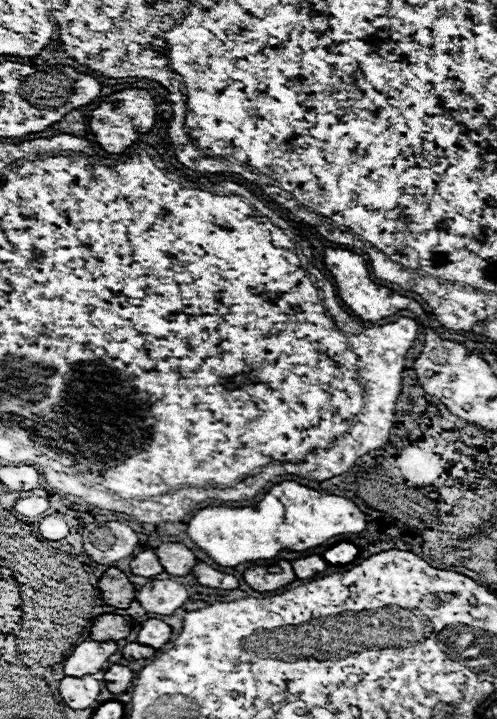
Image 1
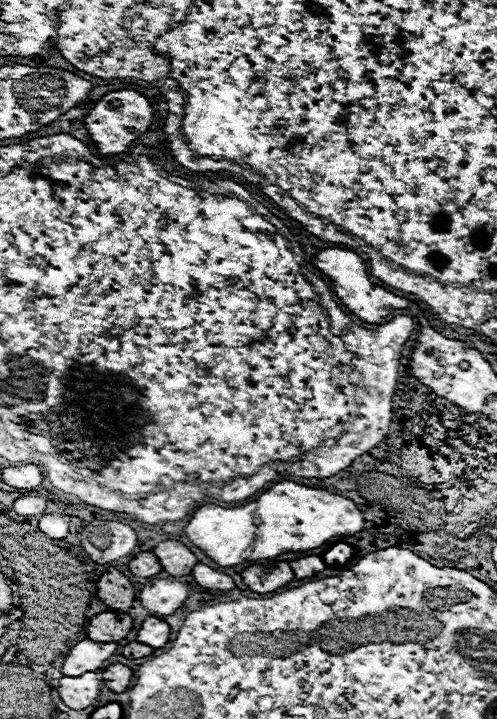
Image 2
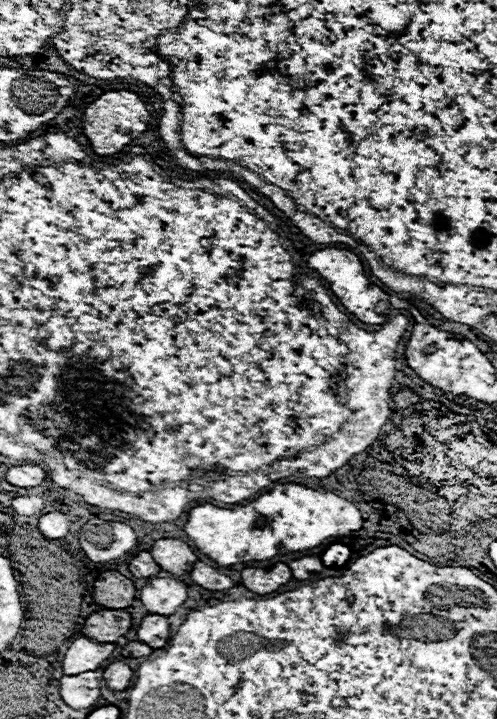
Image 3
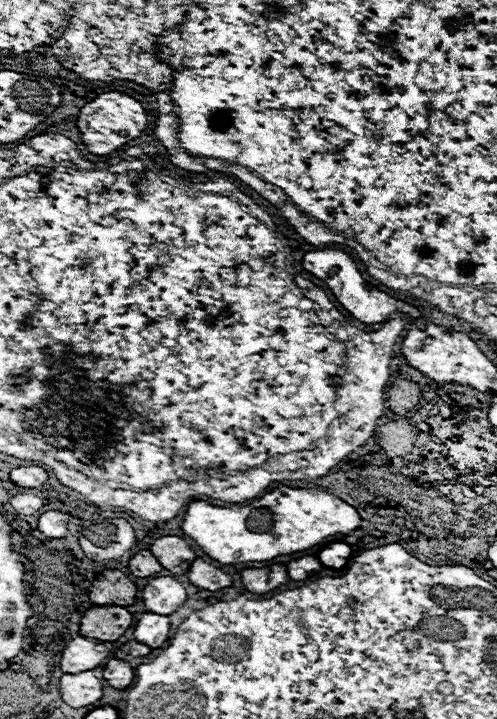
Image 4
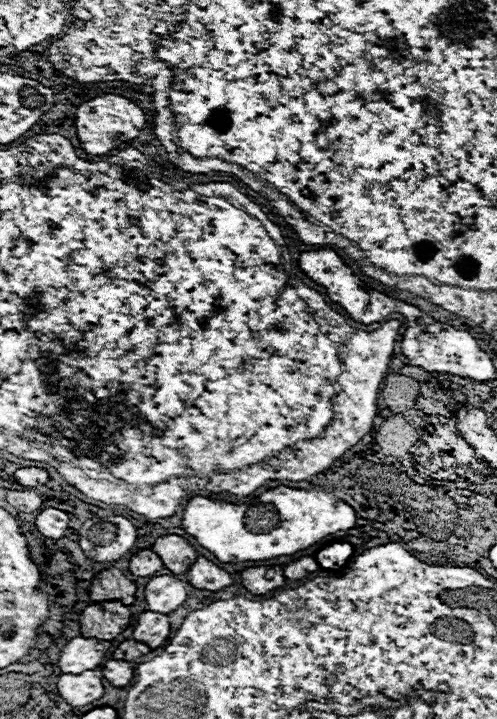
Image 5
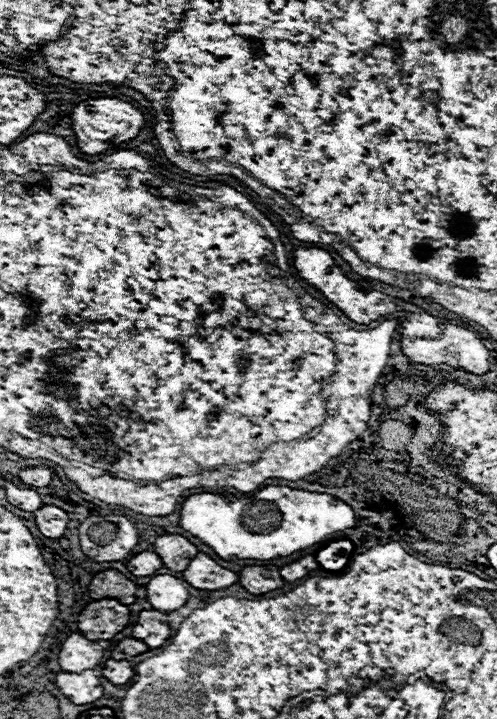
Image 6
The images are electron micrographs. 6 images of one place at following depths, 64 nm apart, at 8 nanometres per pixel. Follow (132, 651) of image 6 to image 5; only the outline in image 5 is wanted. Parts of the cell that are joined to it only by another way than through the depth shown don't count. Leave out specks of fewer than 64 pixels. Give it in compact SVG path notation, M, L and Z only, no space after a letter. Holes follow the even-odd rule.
M126 640L126 642L122 642L122 644L114 650L112 658L120 658L120 660L126 660L126 662L132 662L132 660L136 660L138 656L144 656L144 654L148 654L148 652L150 652L150 648L148 648L146 644L136 642L136 640Z

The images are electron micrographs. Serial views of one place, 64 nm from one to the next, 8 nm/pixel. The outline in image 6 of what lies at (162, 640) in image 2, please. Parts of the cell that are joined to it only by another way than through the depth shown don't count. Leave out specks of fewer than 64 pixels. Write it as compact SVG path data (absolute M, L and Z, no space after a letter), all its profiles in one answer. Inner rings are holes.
M142 610L138 614L138 622L132 630L132 638L142 640L150 648L162 646L170 638L170 624L164 612L156 610Z

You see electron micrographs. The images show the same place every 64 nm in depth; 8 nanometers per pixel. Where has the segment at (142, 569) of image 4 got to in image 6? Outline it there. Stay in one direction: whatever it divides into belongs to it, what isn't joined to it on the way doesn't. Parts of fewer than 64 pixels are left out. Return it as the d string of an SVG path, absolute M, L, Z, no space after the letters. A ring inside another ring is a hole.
M140 552L128 562L128 570L134 576L152 576L158 568L162 568L162 558L156 552Z

